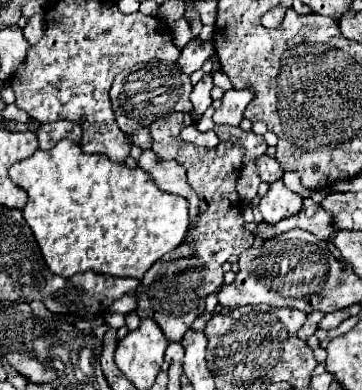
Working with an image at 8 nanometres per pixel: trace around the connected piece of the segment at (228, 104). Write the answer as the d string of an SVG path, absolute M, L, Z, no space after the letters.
M230 89L222 97L222 107L214 113L216 125L240 125L244 119L244 109L254 99L254 91L250 89Z

